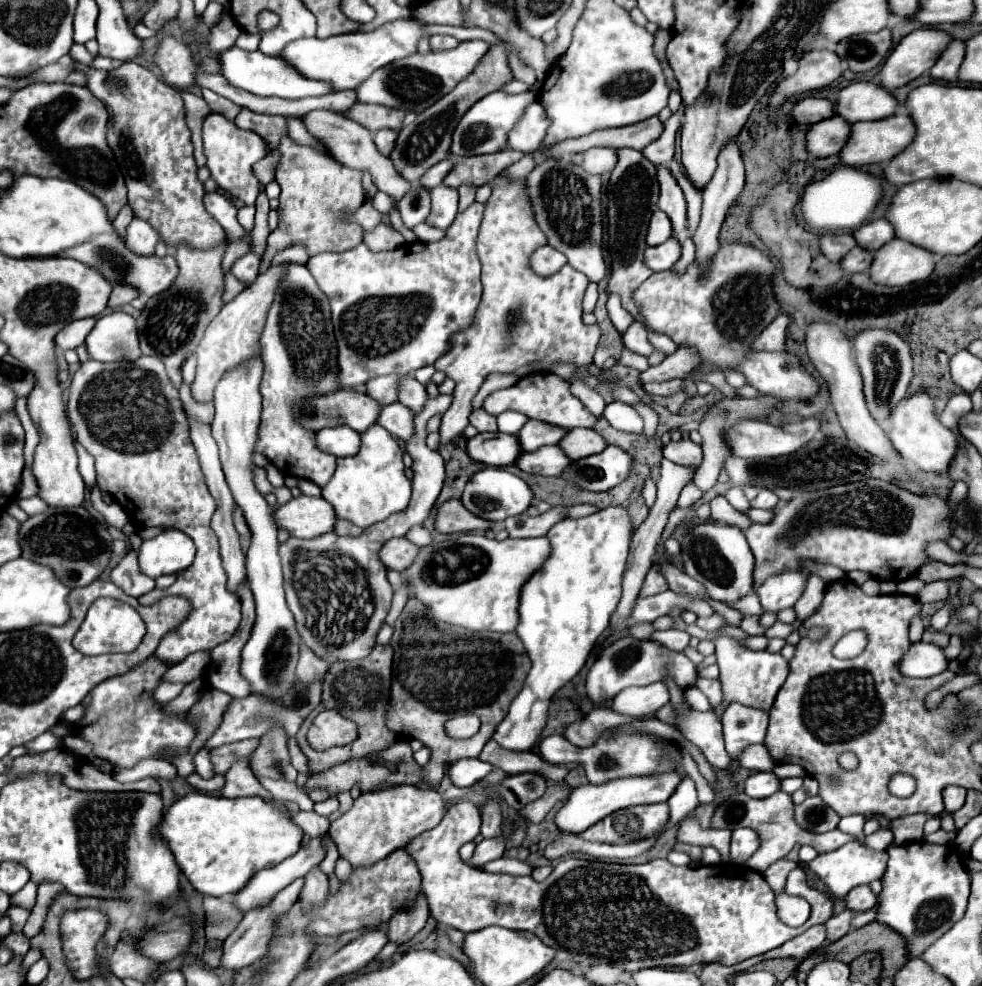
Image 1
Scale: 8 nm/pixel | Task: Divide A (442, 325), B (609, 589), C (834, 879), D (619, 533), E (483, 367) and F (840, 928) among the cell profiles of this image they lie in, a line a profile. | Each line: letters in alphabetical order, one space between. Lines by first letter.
A
B D
C
E
F

